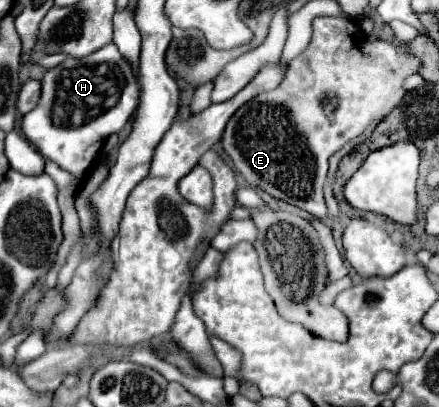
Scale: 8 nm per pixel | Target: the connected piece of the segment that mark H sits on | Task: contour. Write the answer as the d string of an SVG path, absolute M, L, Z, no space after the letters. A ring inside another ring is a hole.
M114 43L98 49L94 55L76 59L66 57L60 65L48 69L42 77L42 97L38 101L38 107L30 111L26 117L22 117L22 131L26 139L38 147L38 151L54 161L60 169L68 171L72 177L76 177L76 185L84 181L88 171L100 161L100 151L106 143L106 139L112 133L120 133L124 125L132 119L136 107L138 107L138 83L132 71L132 65L128 59L124 59Z

